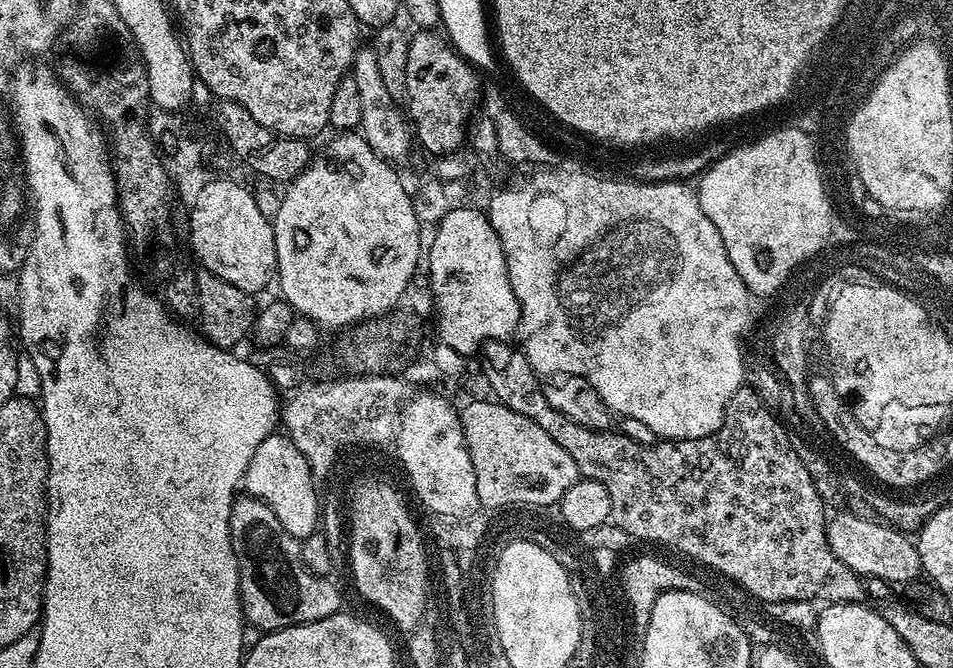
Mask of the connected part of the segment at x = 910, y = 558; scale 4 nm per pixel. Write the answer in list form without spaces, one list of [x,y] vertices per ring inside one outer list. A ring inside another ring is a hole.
[[[840,512],[833,520],[831,517],[827,521],[828,541],[834,554],[862,578],[873,576],[876,580],[889,580],[890,583],[901,586],[917,579],[922,569],[915,543],[898,528],[864,514],[858,515],[860,516],[855,516],[852,512]]]

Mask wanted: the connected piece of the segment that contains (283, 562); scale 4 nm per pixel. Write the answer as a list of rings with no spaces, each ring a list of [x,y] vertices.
[[[241,495],[232,503],[230,510],[230,538],[234,546],[234,554],[238,562],[240,575],[240,607],[244,610],[245,621],[261,633],[277,632],[295,624],[318,622],[322,618],[330,618],[341,611],[340,592],[331,583],[331,579],[315,576],[302,566],[300,557],[300,541],[296,540],[274,518],[274,510],[266,506],[255,496]]]

